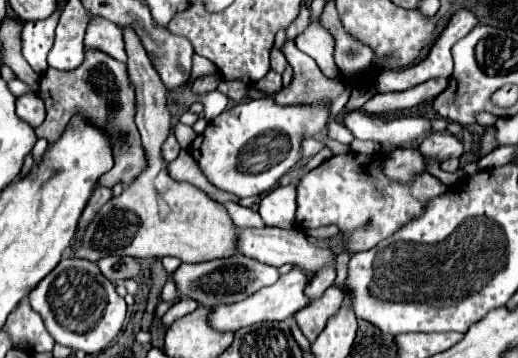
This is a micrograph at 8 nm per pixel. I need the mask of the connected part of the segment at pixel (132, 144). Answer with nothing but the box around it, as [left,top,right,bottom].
[35,49,147,185]

